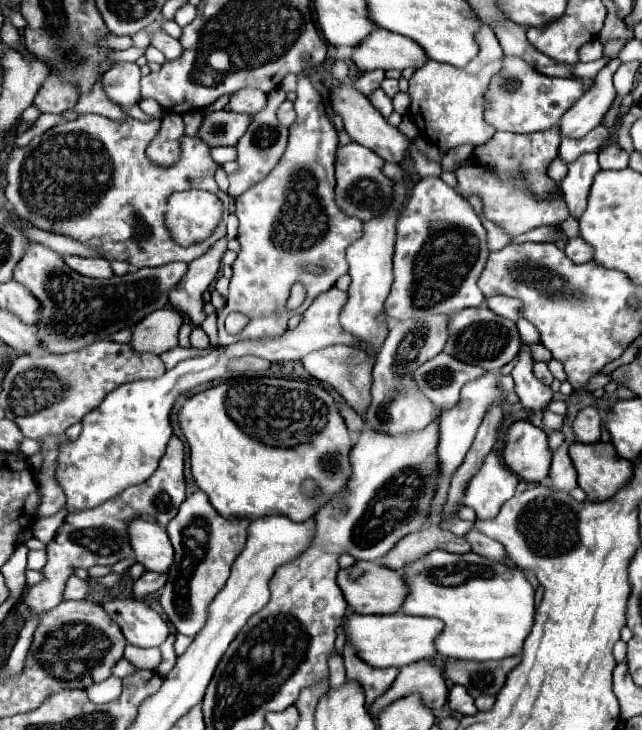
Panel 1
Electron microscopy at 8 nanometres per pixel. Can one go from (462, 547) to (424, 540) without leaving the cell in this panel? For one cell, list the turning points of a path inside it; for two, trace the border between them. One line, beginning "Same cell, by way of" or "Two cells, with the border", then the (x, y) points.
Same cell, by way of (443, 545)

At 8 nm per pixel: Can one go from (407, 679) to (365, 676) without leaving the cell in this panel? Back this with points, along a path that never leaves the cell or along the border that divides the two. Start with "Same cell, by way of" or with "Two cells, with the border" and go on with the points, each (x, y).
Two cells, with the border (371, 711), (373, 710), (374, 702), (380, 696), (383, 696), (383, 693), (386, 693), (395, 682), (399, 674), (399, 668)

